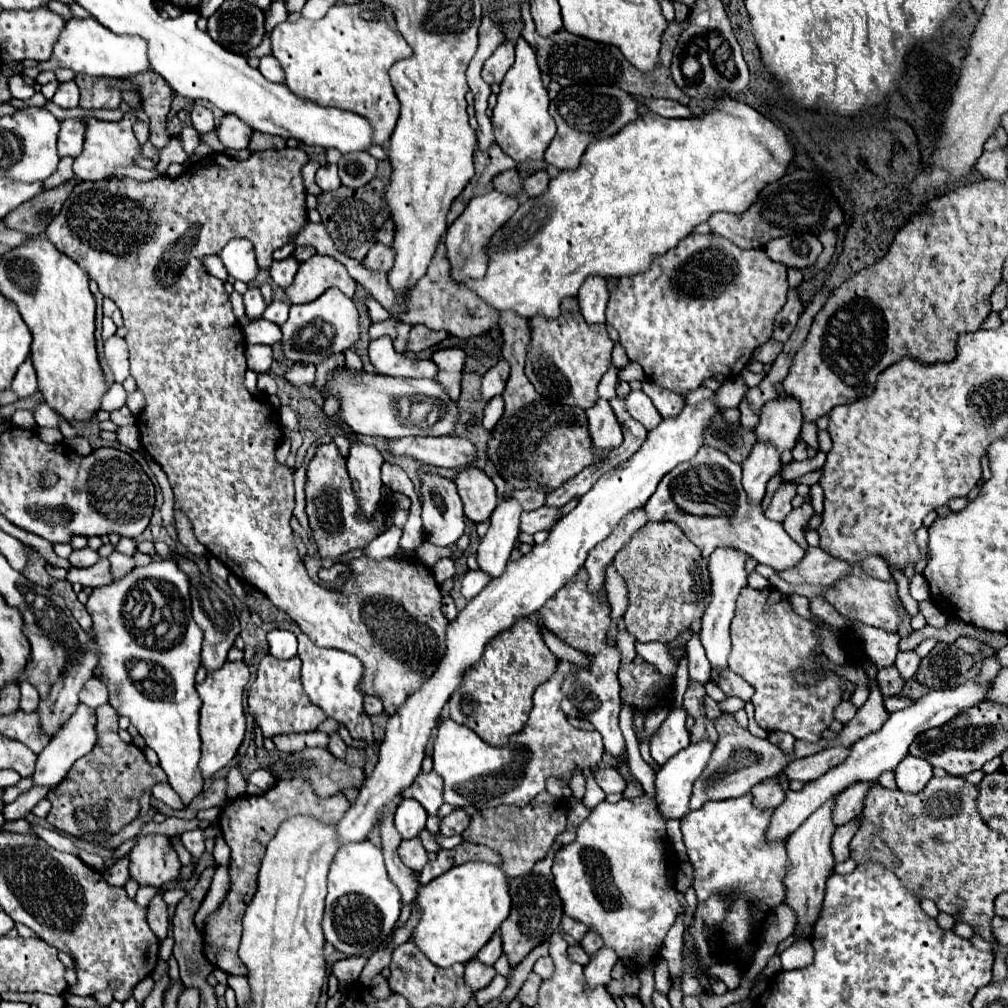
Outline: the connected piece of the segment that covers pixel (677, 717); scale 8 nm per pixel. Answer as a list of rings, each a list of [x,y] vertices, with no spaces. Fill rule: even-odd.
[[[673,709],[667,719],[661,723],[657,729],[657,735],[651,741],[651,757],[659,763],[665,765],[667,759],[677,755],[681,749],[689,745],[689,733],[685,729],[685,711]]]

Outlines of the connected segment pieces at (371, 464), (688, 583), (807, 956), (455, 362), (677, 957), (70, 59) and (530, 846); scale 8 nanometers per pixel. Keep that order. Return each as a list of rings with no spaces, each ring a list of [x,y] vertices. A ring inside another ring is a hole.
[[[355,441],[349,449],[347,469],[349,469],[349,477],[353,481],[353,489],[357,491],[359,505],[365,517],[371,517],[381,501],[383,461],[385,459],[375,445],[365,445],[361,441]]]
[[[665,521],[665,523],[647,523],[645,527],[641,527],[637,535],[631,537],[629,545],[625,545],[613,561],[617,573],[623,577],[629,591],[629,607],[623,617],[627,631],[635,635],[635,639],[641,643],[651,641],[671,643],[681,633],[689,631],[691,623],[703,617],[711,599],[711,577],[707,563],[709,559],[701,555],[701,551],[681,533],[677,525]]]
[[[797,939],[791,947],[787,947],[781,953],[783,971],[801,969],[801,967],[807,967],[811,963],[813,963],[813,947],[811,947],[809,939]]]
[[[441,349],[433,353],[433,361],[439,367],[437,381],[447,389],[453,401],[457,401],[461,395],[461,377],[463,377],[465,359],[467,355],[461,349]]]
[[[677,891],[677,900],[683,907],[683,911],[677,919],[677,923],[673,925],[673,929],[667,933],[667,939],[665,939],[665,945],[661,949],[661,957],[667,961],[669,965],[669,971],[671,971],[671,979],[677,979],[681,977],[681,971],[679,967],[683,967],[683,933],[685,933],[685,927],[683,927],[683,919],[685,916],[685,909],[687,903],[685,896]]]
[[[93,17],[69,19],[53,49],[53,57],[47,63],[38,63],[36,67],[24,69],[22,75],[35,79],[42,71],[54,71],[57,67],[67,67],[73,69],[75,73],[85,73],[91,77],[113,77],[113,79],[127,79],[151,71],[145,39],[137,35],[115,35]],[[103,71],[113,71],[113,73],[103,73]]]
[[[543,791],[527,807],[501,805],[485,809],[481,815],[473,815],[469,827],[463,833],[463,839],[495,849],[497,853],[503,855],[501,869],[507,873],[507,877],[521,877],[529,873],[533,865],[547,855],[555,837],[565,829],[565,821],[567,821],[567,805],[551,801],[551,795]]]

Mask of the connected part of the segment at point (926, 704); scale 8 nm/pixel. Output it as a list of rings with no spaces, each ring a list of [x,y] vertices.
[[[969,679],[967,683],[953,687],[953,689],[933,689],[927,695],[923,695],[921,699],[917,699],[913,705],[895,711],[889,715],[889,719],[883,723],[883,727],[867,737],[863,737],[861,741],[857,741],[851,749],[851,755],[847,757],[847,761],[843,765],[837,765],[833,769],[829,769],[823,777],[809,781],[801,791],[787,791],[787,799],[775,809],[771,825],[769,825],[769,835],[773,841],[777,839],[785,839],[789,837],[813,811],[817,811],[827,797],[833,797],[837,793],[841,793],[845,787],[849,787],[855,781],[875,781],[881,773],[885,771],[893,771],[899,761],[909,753],[909,745],[913,743],[913,739],[927,729],[933,727],[941,727],[945,723],[949,723],[957,713],[979,705],[981,701],[985,701],[989,689],[993,683],[981,683],[977,679]]]

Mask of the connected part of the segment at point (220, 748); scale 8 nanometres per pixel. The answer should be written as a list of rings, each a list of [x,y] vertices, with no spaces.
[[[227,661],[221,669],[207,673],[205,681],[197,685],[197,693],[203,701],[201,707],[201,725],[199,725],[199,733],[201,733],[201,761],[199,761],[199,769],[203,779],[213,777],[213,773],[217,773],[219,769],[223,769],[225,765],[229,765],[229,761],[235,757],[243,735],[245,735],[245,711],[243,711],[243,691],[245,685],[249,681],[249,669],[243,661]]]

